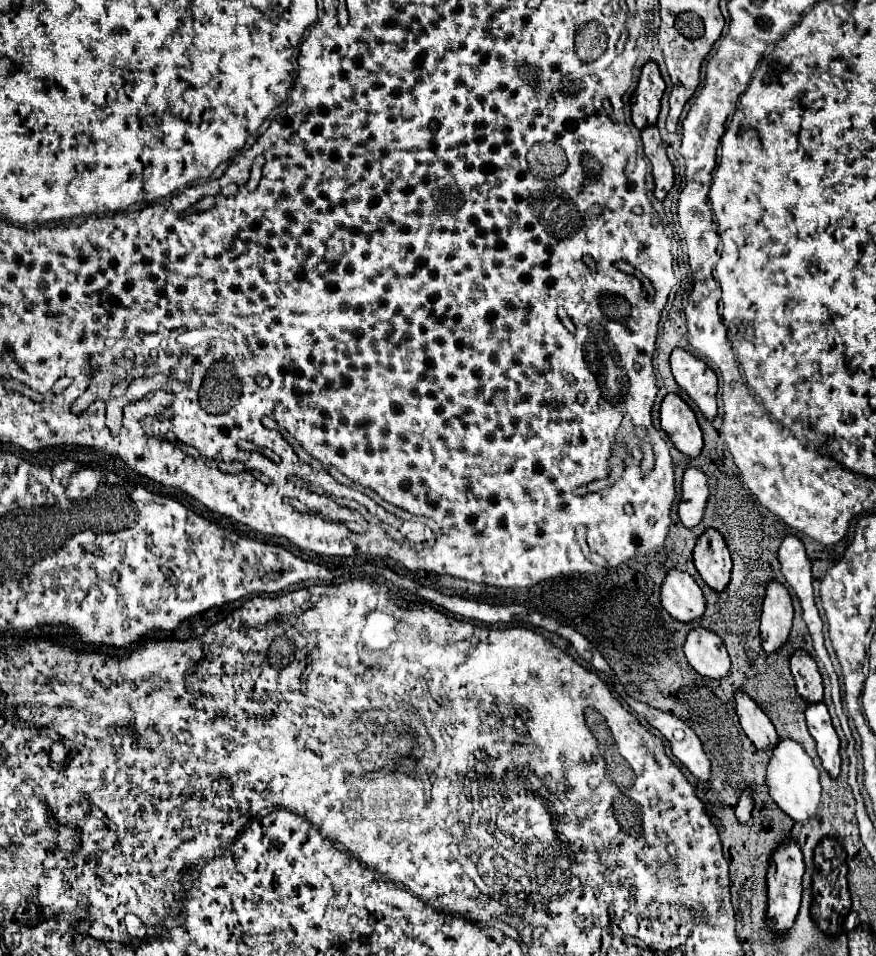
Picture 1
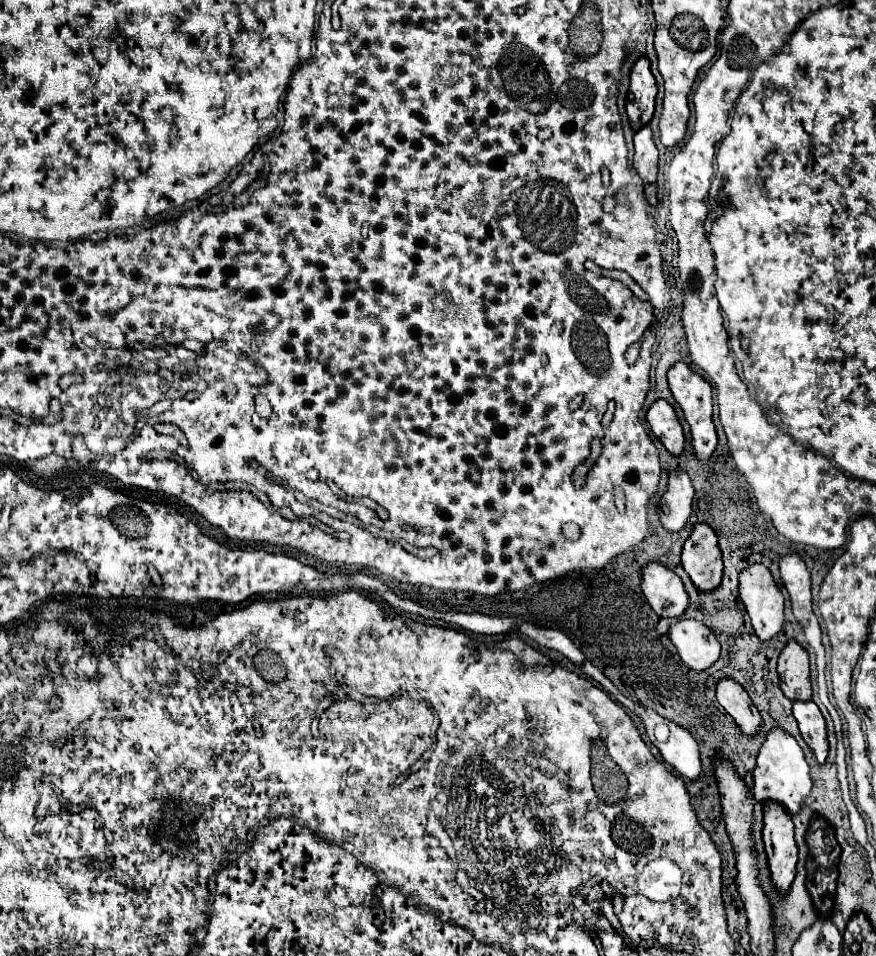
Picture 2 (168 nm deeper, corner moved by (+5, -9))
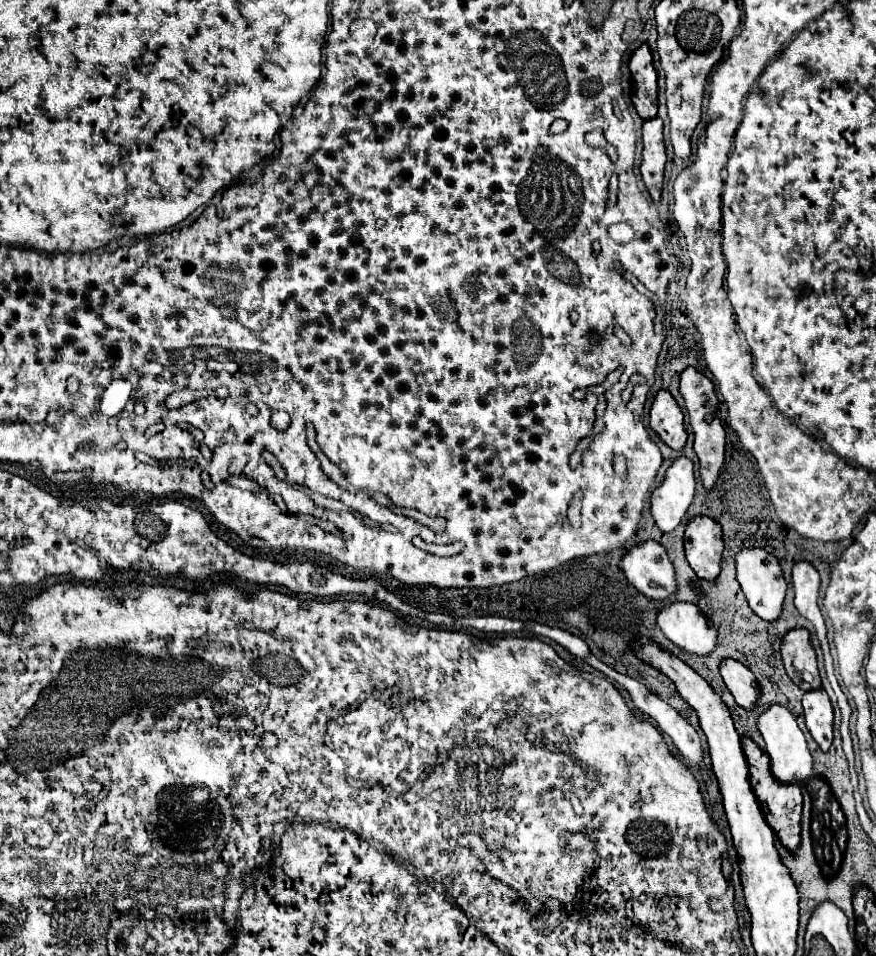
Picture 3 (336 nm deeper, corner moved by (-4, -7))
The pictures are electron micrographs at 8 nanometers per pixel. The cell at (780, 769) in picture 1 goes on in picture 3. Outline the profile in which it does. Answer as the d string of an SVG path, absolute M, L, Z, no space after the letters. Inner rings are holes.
M770 705L764 713L758 717L758 731L762 733L766 741L766 753L770 755L770 765L772 773L778 781L782 783L798 783L804 785L808 779L814 777L814 765L812 765L812 755L806 747L804 733L796 725L794 715L784 707L784 705Z

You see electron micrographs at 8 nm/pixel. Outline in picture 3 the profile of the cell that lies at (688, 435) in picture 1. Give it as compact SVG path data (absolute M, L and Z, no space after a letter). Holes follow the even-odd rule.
M662 389L658 391L652 409L650 409L650 427L652 431L672 449L680 451L686 443L686 431L684 431L684 415L674 401L674 397Z

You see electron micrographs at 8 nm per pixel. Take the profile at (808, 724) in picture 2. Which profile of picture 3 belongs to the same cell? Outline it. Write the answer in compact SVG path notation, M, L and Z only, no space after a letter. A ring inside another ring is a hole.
M822 687L806 691L802 707L810 735L824 751L828 751L828 747L832 745L832 719L834 719L828 693Z

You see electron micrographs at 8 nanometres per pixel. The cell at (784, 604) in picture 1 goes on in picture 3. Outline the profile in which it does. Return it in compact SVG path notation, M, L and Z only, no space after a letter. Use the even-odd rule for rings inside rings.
M744 547L742 551L738 551L738 555L734 559L736 559L736 579L742 587L742 593L746 595L750 609L760 619L774 621L782 611L782 603L784 603L784 595L786 595L786 581L782 577L778 559L774 555L770 555L768 551L756 549L756 547Z

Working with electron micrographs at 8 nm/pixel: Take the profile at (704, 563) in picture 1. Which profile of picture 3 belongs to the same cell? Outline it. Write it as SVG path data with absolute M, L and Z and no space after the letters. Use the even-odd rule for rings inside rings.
M694 517L684 531L686 559L700 579L712 581L720 573L720 559L724 551L722 529L710 517Z

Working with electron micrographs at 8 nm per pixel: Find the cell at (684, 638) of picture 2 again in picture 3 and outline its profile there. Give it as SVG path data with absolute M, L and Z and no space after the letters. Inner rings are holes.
M676 601L658 611L656 617L662 633L680 649L694 655L708 655L716 645L716 631L694 603Z

